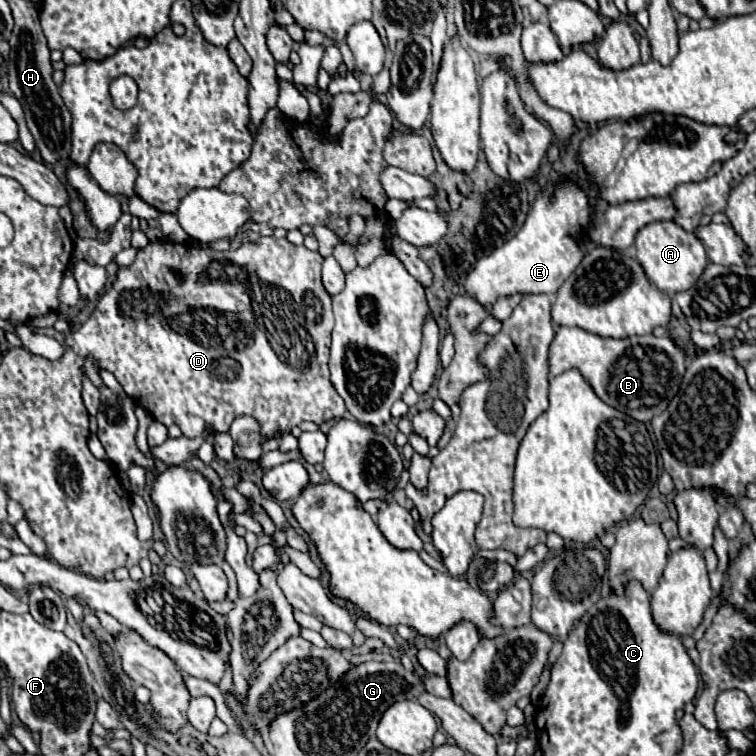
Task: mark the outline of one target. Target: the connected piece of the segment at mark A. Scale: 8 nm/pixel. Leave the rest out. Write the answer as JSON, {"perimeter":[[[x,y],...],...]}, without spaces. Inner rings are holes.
{"perimeter":[[[655,221],[645,225],[635,237],[635,247],[637,247],[637,261],[643,265],[649,281],[659,291],[671,295],[687,291],[701,277],[703,269],[709,263],[699,237],[695,237],[695,233],[687,233],[675,221]]]}

